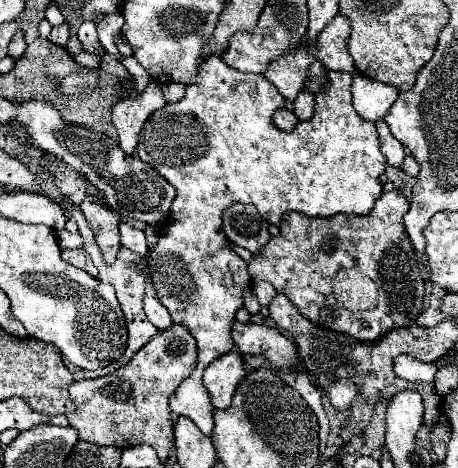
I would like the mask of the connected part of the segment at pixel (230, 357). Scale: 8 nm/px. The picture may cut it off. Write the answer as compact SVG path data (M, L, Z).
M227 352L225 356L219 356L205 368L203 384L209 392L213 410L225 410L231 406L235 388L243 376L245 366L239 352Z

